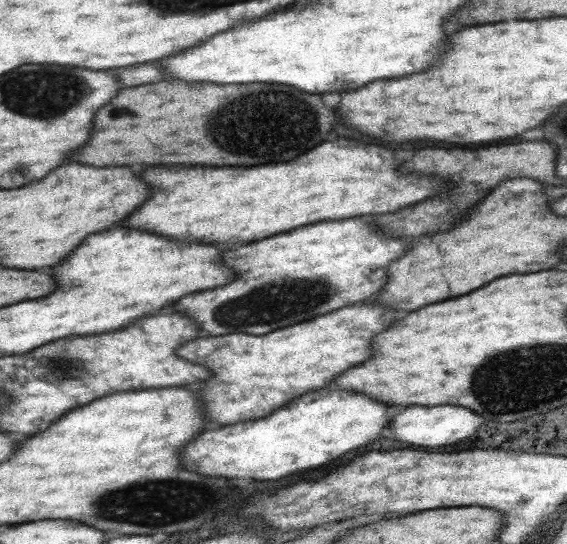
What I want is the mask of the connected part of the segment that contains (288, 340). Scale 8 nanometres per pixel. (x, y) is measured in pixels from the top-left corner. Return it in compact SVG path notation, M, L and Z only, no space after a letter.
M351 305L347 309L337 309L335 313L313 317L307 323L291 325L275 333L267 332L263 339L245 333L215 339L201 337L179 347L179 357L213 371L209 385L205 381L199 389L207 421L219 425L253 421L269 416L275 409L290 404L305 393L325 388L333 377L345 369L371 359L371 337L393 321L395 311L381 305Z

